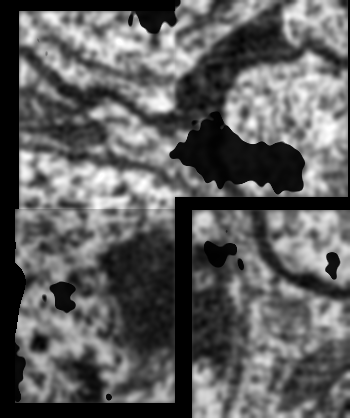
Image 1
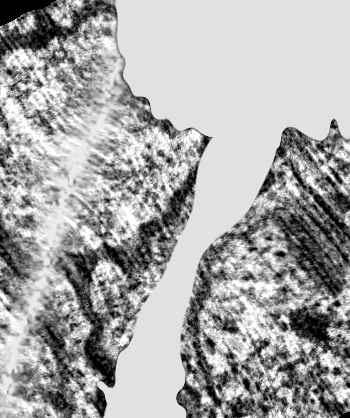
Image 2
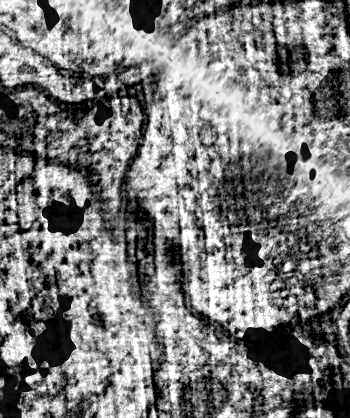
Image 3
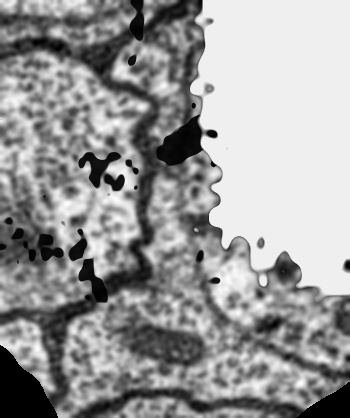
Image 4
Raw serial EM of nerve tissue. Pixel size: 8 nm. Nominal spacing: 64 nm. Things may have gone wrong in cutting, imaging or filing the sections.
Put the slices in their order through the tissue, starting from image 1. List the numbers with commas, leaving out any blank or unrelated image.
1, 2, 4, 3

